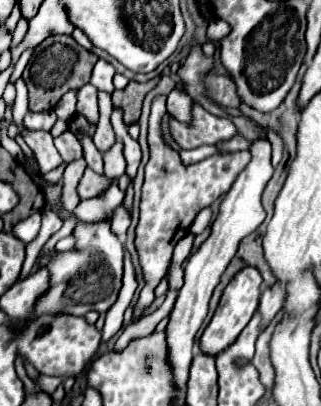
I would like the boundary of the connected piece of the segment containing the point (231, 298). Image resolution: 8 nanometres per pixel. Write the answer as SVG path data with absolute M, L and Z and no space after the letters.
M247 266L225 288L225 292L221 296L221 302L219 302L219 306L217 306L211 322L207 324L207 328L203 330L203 334L199 338L201 352L209 354L209 356L217 356L225 348L229 348L235 342L235 338L239 336L239 332L247 326L247 322L251 320L251 316L255 314L257 304L259 304L259 296L261 296L261 274L255 268Z

